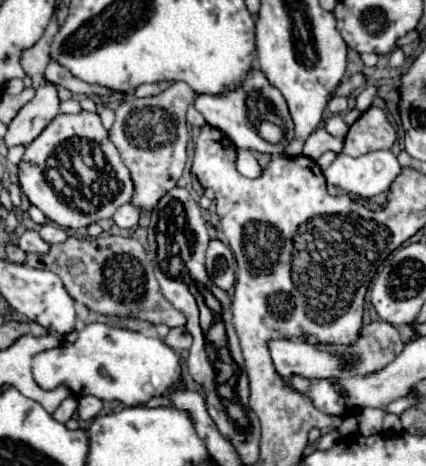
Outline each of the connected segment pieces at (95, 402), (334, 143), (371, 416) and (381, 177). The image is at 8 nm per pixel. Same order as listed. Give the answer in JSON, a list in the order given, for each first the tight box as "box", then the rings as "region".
[{"box":[78,396,102,420],"region":[[[80,396],[78,398],[78,414],[82,420],[92,420],[102,410],[102,400],[96,396]]]},{"box":[304,128,344,160],"region":[[[318,128],[308,140],[306,140],[306,146],[304,146],[304,154],[312,160],[316,160],[322,152],[342,152],[344,148],[344,138],[334,138],[330,136],[324,128]]]},{"box":[356,408,386,436],"region":[[[362,408],[362,410],[358,410],[356,418],[360,424],[360,434],[362,436],[374,436],[374,434],[382,432],[386,412],[382,408]]]},{"box":[324,150,400,198],"region":[[[378,150],[358,158],[338,154],[324,170],[324,178],[350,194],[368,198],[386,192],[398,172],[400,164],[396,156],[390,150]]]}]

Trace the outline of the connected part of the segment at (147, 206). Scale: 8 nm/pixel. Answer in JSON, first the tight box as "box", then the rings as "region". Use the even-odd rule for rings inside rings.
{"box":[110,82,196,212],"region":[[[172,82],[158,96],[150,98],[126,98],[116,108],[116,120],[110,130],[110,140],[118,148],[124,166],[130,170],[134,184],[134,196],[130,204],[140,212],[152,212],[158,200],[172,190],[186,166],[188,124],[186,110],[194,102],[196,92],[186,82]]]}

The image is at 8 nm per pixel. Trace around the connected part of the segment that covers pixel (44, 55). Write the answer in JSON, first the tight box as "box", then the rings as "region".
{"box":[20,14,58,88],"region":[[[56,14],[50,18],[50,24],[48,28],[44,30],[42,38],[26,48],[20,56],[20,64],[24,68],[24,72],[32,78],[34,82],[34,88],[38,88],[40,84],[44,84],[44,78],[42,78],[42,70],[46,68],[46,64],[50,62],[50,38],[54,38],[54,34],[58,32],[58,20],[56,20]]]}

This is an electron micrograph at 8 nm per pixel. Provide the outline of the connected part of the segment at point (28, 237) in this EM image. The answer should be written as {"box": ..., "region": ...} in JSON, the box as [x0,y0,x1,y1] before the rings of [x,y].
{"box":[18,230,50,254],"region":[[[26,230],[22,236],[20,236],[20,242],[18,246],[24,250],[24,252],[36,252],[36,254],[48,254],[50,250],[50,244],[46,244],[38,232],[34,230]]]}

